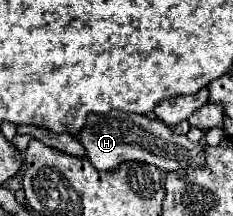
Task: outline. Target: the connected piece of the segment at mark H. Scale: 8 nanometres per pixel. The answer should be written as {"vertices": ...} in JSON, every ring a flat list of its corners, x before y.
{"vertices":[[124,111,110,113,90,113,86,125,74,135,86,149,86,159,98,169,116,169,124,161,144,161,152,163,164,171,176,171,180,167,200,167,204,165,202,143,188,141,186,135,176,135,170,127,160,121,152,121,146,115,134,115]]}

